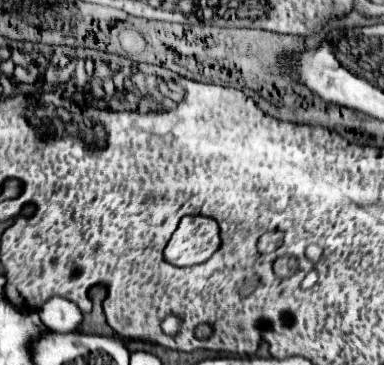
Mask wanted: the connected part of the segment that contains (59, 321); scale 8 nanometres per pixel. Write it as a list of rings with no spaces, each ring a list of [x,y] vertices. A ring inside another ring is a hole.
[[[50,298],[40,308],[40,320],[56,332],[72,332],[82,322],[82,312],[66,298]]]

